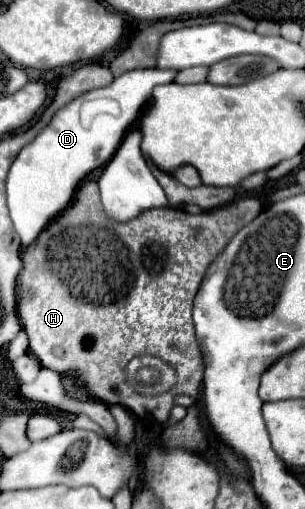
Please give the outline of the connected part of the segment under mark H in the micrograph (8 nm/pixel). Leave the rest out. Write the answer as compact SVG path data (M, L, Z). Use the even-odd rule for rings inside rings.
M90 180L82 184L74 202L40 232L36 242L32 242L22 256L24 268L18 274L20 296L16 312L22 326L26 326L30 350L36 354L42 366L56 370L58 374L72 374L80 378L82 384L106 404L120 404L136 418L154 416L158 422L168 422L172 400L178 394L196 398L204 376L202 352L198 348L192 322L192 300L198 292L198 286L210 262L226 248L232 236L252 222L260 212L262 202L258 198L242 196L222 208L202 214L188 214L180 208L168 206L152 208L142 212L136 220L120 224L104 218L96 182ZM144 366L156 368L160 378L174 378L176 386L170 386L172 390L162 396L136 394L126 382L126 374L128 378L134 378L134 374Z

